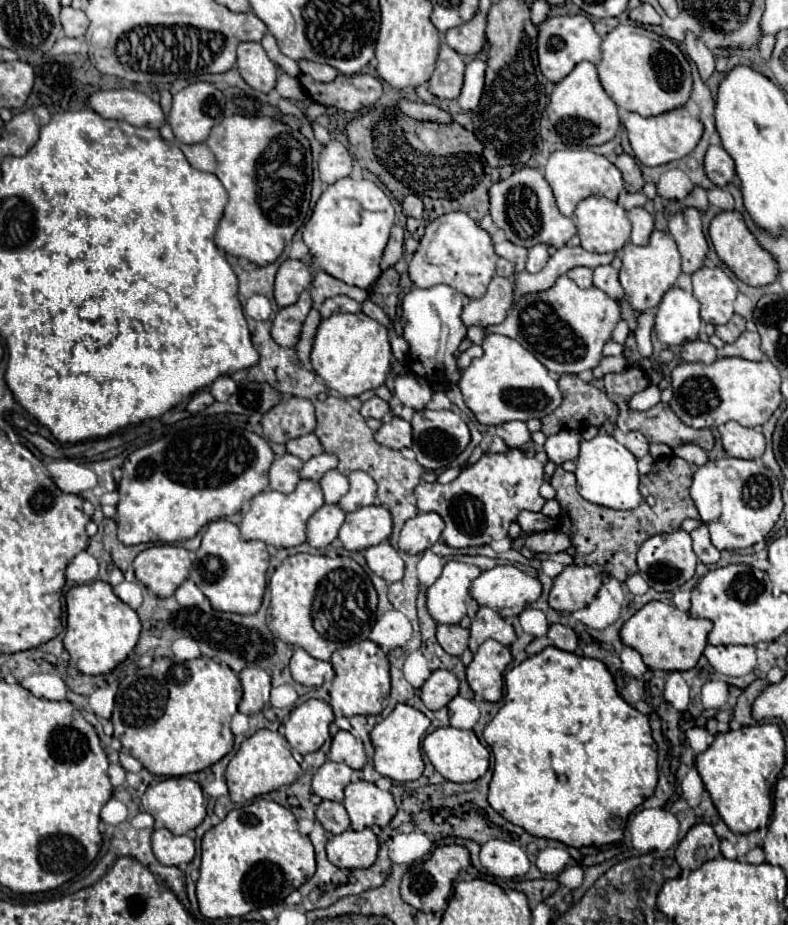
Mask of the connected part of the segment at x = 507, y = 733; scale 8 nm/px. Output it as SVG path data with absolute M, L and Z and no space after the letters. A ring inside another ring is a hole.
M547 647L541 653L525 659L521 665L511 667L505 673L505 705L499 709L499 713L493 717L493 721L485 727L483 737L487 745L493 751L493 779L489 783L489 803L491 807L501 813L507 821L513 825L523 827L527 833L533 837L545 837L545 839L557 839L569 847L591 847L591 845L609 845L615 843L623 837L623 827L613 829L609 825L609 819L615 815L621 821L627 821L629 813L641 805L647 797L653 795L655 785L657 785L657 745L651 737L651 727L645 715L641 715L635 707L631 707L615 689L613 677L607 671L607 667L589 657L579 657L575 653L561 651L557 647Z

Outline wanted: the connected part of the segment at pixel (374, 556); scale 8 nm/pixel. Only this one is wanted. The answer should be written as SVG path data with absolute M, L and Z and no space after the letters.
M383 541L379 545L373 545L365 551L367 565L373 573L383 577L387 583L395 583L403 579L403 559L401 555L389 545L389 541Z

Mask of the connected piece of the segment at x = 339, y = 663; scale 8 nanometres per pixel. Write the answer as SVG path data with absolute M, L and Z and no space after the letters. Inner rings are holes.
M369 639L337 649L331 657L335 679L331 685L331 707L335 717L353 715L379 715L383 711L383 701L389 695L389 661L381 647Z

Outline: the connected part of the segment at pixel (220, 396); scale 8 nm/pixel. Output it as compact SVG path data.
M217 377L213 381L213 385L209 387L209 391L211 391L211 395L217 401L227 401L237 391L237 387L235 387L235 383L229 377Z

